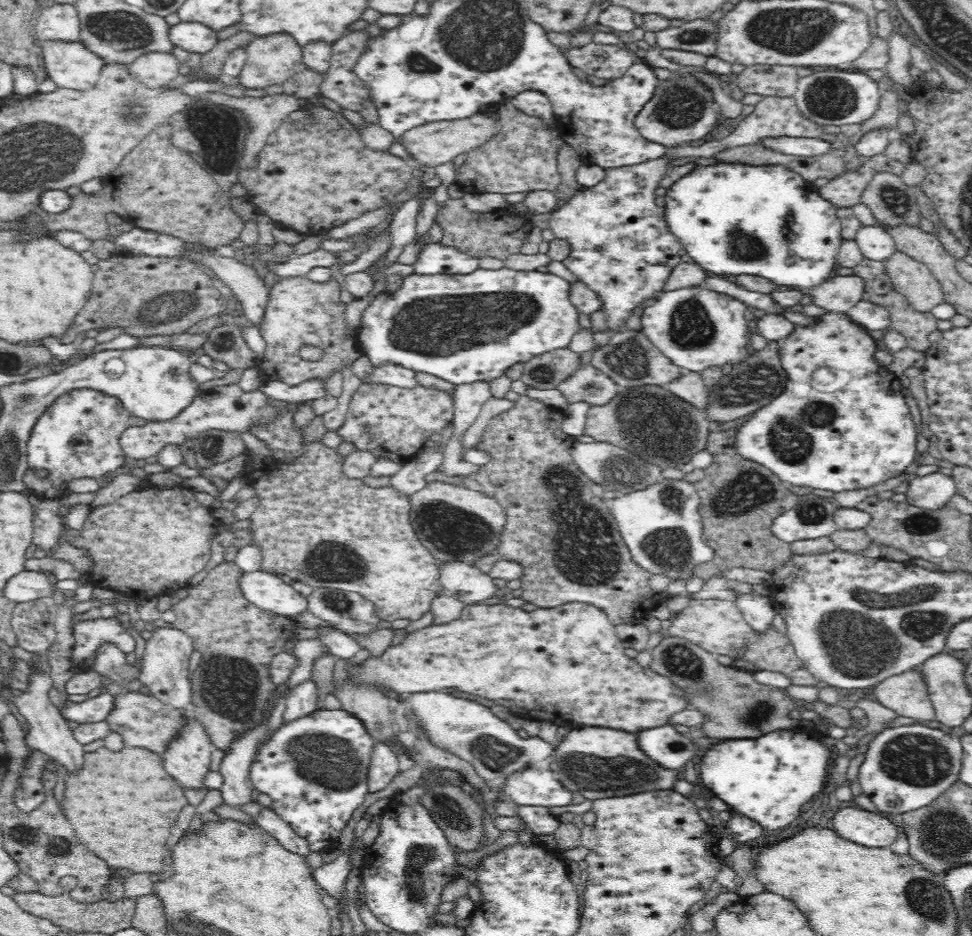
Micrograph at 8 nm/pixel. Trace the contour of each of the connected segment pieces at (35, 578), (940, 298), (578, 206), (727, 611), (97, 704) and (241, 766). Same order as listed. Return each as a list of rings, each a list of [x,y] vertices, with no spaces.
[[[24,569],[8,580],[2,594],[14,603],[49,598],[52,584],[46,573]]]
[[[898,250],[891,256],[891,259],[886,260],[883,264],[890,276],[893,289],[905,298],[906,304],[914,311],[929,312],[936,305],[945,303],[945,297],[939,282],[924,264]]]
[[[666,154],[660,156],[660,158],[649,160],[645,163],[633,164],[632,166],[611,168],[606,169],[606,178],[596,184],[596,186],[591,186],[590,188],[582,188],[578,191],[570,200],[562,205],[557,210],[551,212],[551,219],[549,220],[549,229],[555,234],[555,238],[563,238],[567,240],[572,245],[572,252],[565,258],[563,264],[569,268],[572,273],[576,274],[576,277],[580,279],[582,283],[588,285],[592,290],[596,291],[602,301],[604,301],[603,309],[607,314],[607,326],[608,329],[613,329],[615,327],[623,328],[625,319],[629,316],[631,311],[639,304],[640,301],[645,300],[647,297],[653,296],[655,293],[659,293],[661,287],[664,285],[665,279],[671,272],[671,268],[674,268],[677,263],[681,262],[680,249],[681,242],[680,239],[671,231],[669,227],[667,218],[665,217],[665,207],[660,207],[656,205],[656,188],[661,186],[662,179],[667,176],[667,172],[674,167],[674,159],[680,158],[678,154]]]
[[[690,597],[688,606],[674,616],[668,631],[672,636],[686,638],[713,655],[750,662],[758,671],[780,672],[790,680],[790,684],[815,686],[819,682],[818,678],[803,666],[787,634],[776,630],[772,622],[766,624],[766,628],[762,630],[752,628],[730,599]]]
[[[100,693],[90,697],[81,703],[75,703],[66,698],[66,706],[60,710],[60,713],[66,719],[82,722],[100,722],[107,720],[108,715],[114,710],[116,696],[111,693]]]
[[[268,720],[264,726],[255,728],[247,735],[236,740],[226,753],[219,772],[224,776],[224,784],[219,788],[223,795],[224,803],[232,808],[243,809],[244,806],[251,804],[253,785],[249,778],[256,745],[265,732]]]

